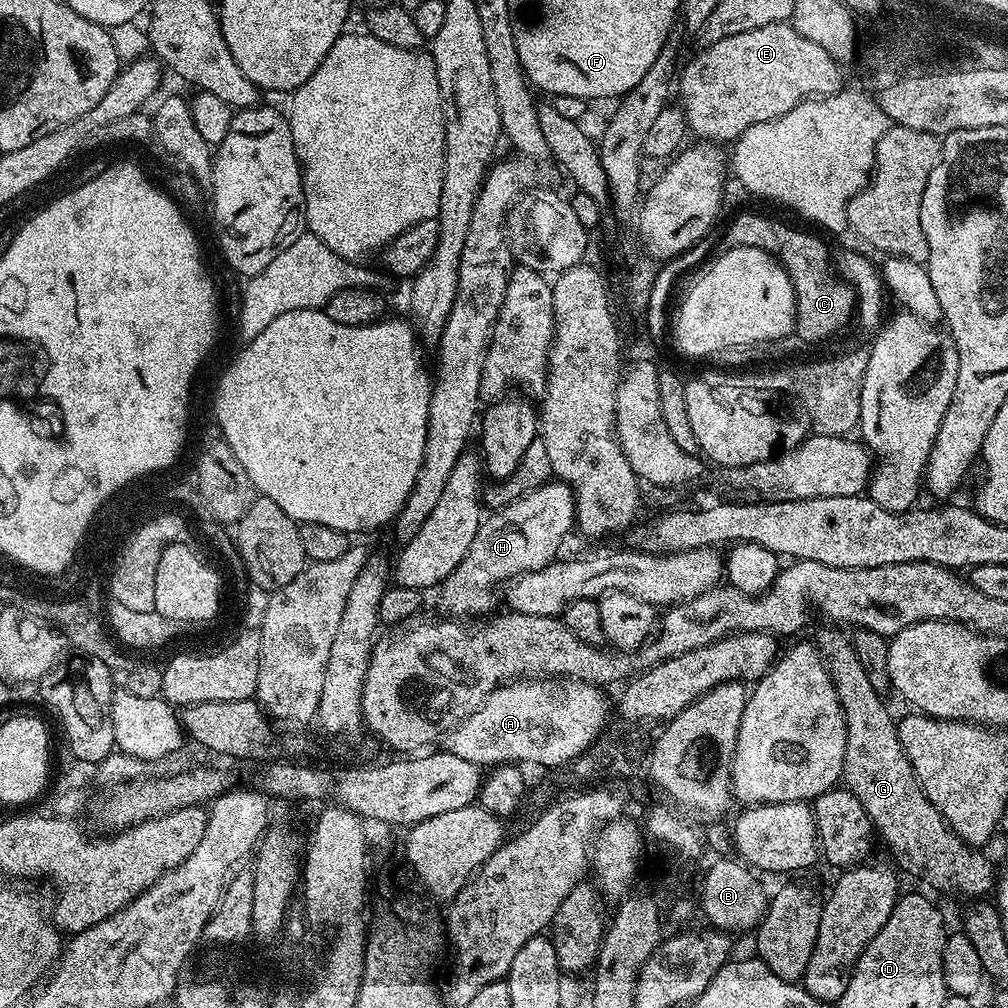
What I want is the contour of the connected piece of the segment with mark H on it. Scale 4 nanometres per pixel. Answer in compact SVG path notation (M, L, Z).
M549 482L493 513L481 519L478 534L474 534L474 542L466 550L466 558L439 585L440 608L444 611L441 613L449 617L484 618L495 613L498 596L492 593L492 588L499 589L524 572L553 563L558 556L556 551L564 544L564 535L573 531L576 523L576 500L567 484Z

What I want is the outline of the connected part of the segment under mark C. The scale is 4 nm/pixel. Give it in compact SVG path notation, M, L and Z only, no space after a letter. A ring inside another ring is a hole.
M744 212L724 232L725 245L739 246L751 244L762 250L778 254L778 259L792 280L796 295L795 339L816 344L828 340L835 332L840 332L853 319L857 311L857 297L854 288L840 279L830 267L828 269L828 248L816 236L799 232L780 220L759 216L756 212Z

